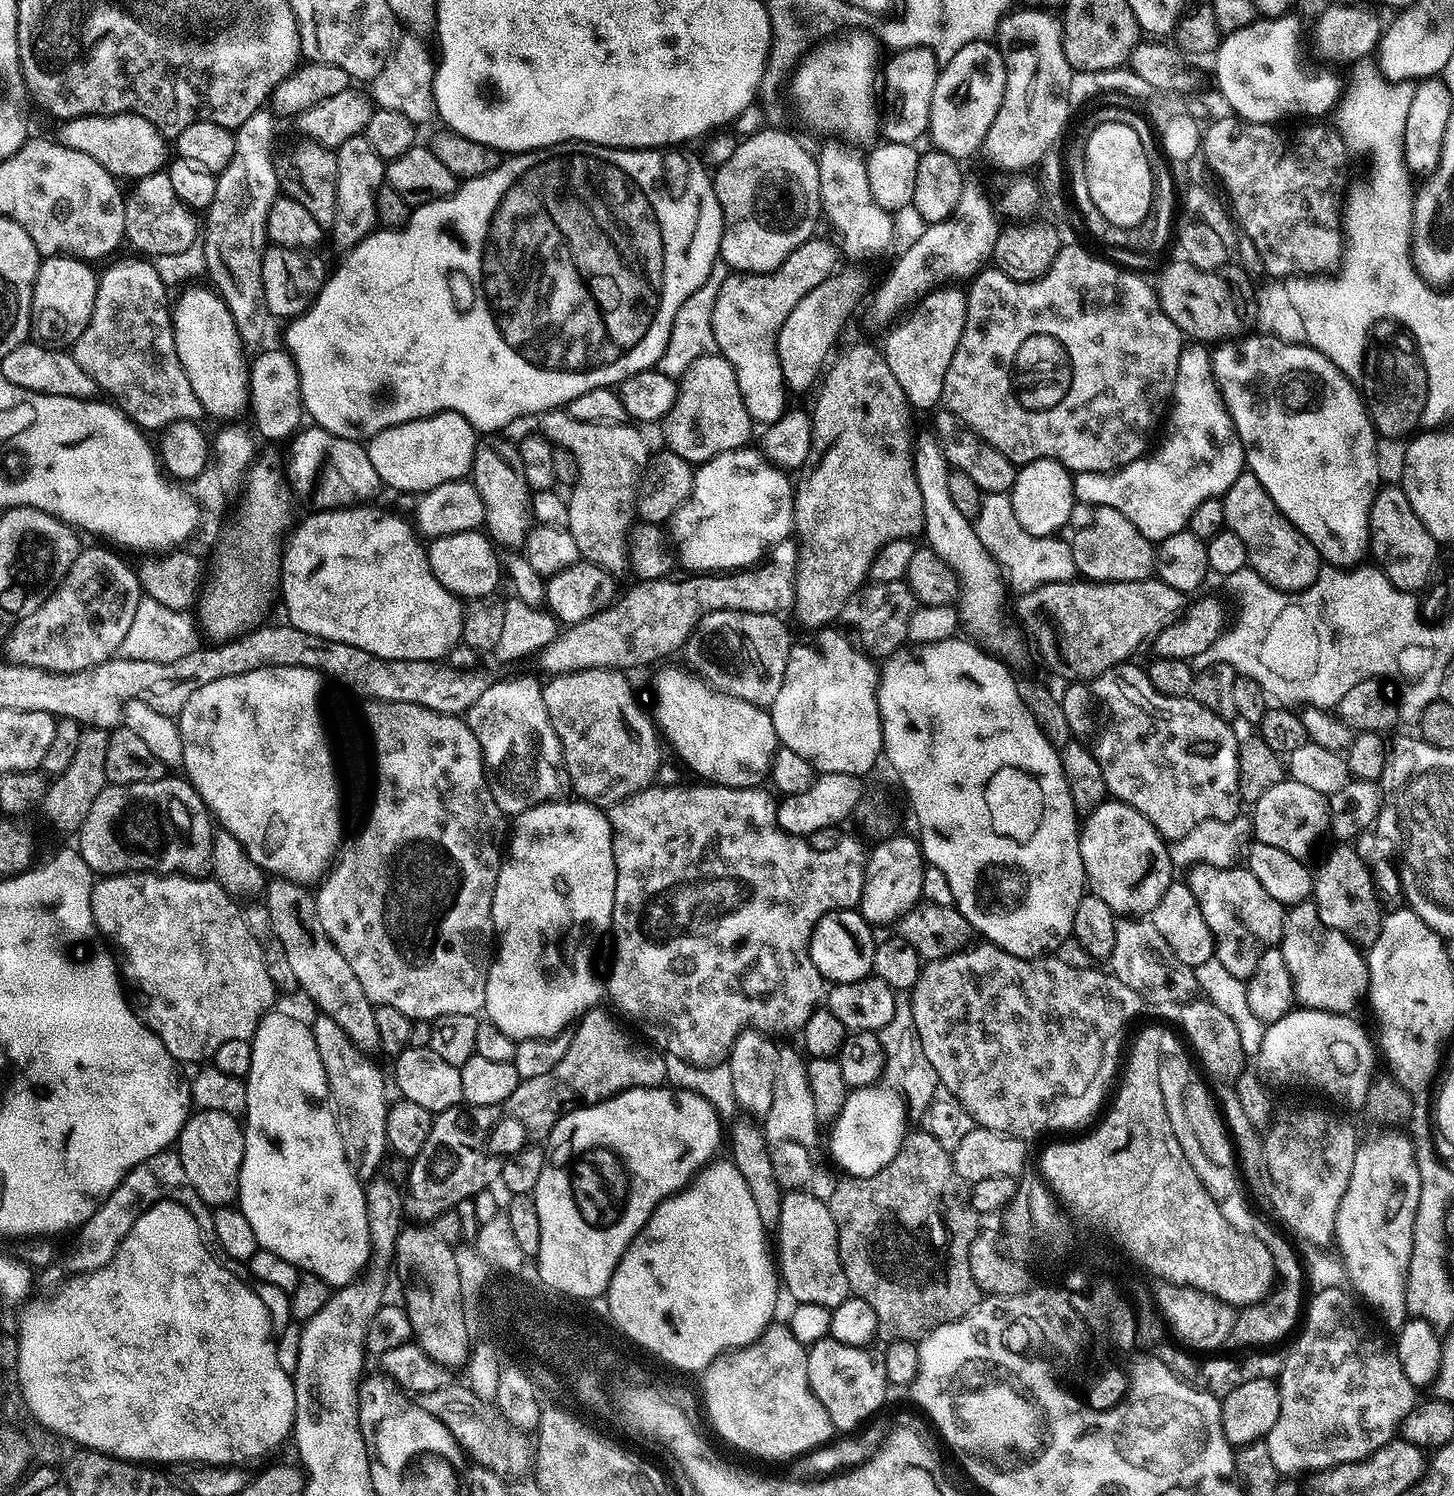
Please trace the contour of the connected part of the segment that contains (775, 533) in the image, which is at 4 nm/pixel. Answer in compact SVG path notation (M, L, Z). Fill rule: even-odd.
M752 446L743 448L735 448L729 452L718 454L714 458L710 458L704 464L699 465L695 469L692 477L692 497L676 511L675 516L670 521L670 536L678 547L678 560L681 565L685 564L689 573L697 572L730 572L737 568L747 568L756 563L778 542L789 539L793 535L796 523L794 522L794 506L796 505L796 493L794 484L788 481L789 473L785 469L776 467L763 451L752 449Z

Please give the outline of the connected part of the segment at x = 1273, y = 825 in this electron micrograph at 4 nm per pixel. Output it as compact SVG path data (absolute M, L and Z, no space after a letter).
M1291 778L1280 780L1278 786L1270 786L1270 790L1266 790L1262 798L1255 800L1251 808L1251 835L1259 843L1278 846L1278 850L1286 850L1286 854L1291 856L1307 857L1312 843L1330 828L1328 797L1318 794L1318 790L1310 790L1310 786L1302 786L1302 782Z

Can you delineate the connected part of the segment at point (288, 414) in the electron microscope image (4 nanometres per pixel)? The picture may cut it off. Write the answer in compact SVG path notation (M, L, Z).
M283 347L267 348L260 350L265 352L258 353L253 360L251 357L248 364L248 400L250 408L252 404L253 424L251 427L261 441L287 441L296 435L306 416L300 393L300 379L292 356Z

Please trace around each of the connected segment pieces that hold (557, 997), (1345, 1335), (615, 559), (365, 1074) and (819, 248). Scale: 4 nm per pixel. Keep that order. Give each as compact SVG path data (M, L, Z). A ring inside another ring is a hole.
M557 798L514 817L516 825L511 825L506 855L494 886L492 927L498 947L488 968L483 1015L517 1042L545 1040L549 1034L561 1033L568 1023L579 1021L584 1013L597 1007L606 992L601 977L596 977L592 959L600 939L605 939L612 926L616 881L612 823L597 805L579 798L568 799Z
M1338 1288L1322 1290L1313 1295L1309 1304L1307 1301L1302 1316L1304 1329L1284 1356L1284 1365L1278 1373L1278 1422L1274 1422L1266 1437L1270 1459L1281 1477L1300 1476L1303 1472L1323 1473L1340 1464L1356 1464L1359 1460L1367 1460L1382 1446L1397 1439L1404 1427L1406 1414L1410 1414L1418 1402L1418 1389L1410 1382L1410 1378L1406 1378L1406 1370L1402 1370L1402 1362L1395 1347L1383 1336L1385 1333L1379 1327L1376 1329L1360 1313L1361 1305L1347 1294L1345 1289Z
M567 410L539 413L539 431L557 448L570 450L578 461L578 478L571 485L568 501L568 533L578 542L581 557L596 564L608 574L628 572L630 533L637 523L636 494L640 478L650 459L648 444L631 423L602 426L594 422L578 422Z
M317 1015L310 1027L314 1034L314 1046L318 1046L318 1058L326 1070L328 1099L336 1114L338 1138L342 1138L342 1150L346 1150L346 1162L356 1171L361 1181L367 1182L377 1175L384 1152L389 1151L386 1138L386 1114L390 1097L384 1093L384 1076L373 1057L357 1048L353 1040L334 1022L334 1018Z
M813 238L798 246L798 250L772 272L733 271L726 282L722 282L718 298L714 298L712 329L716 352L734 366L742 402L753 422L760 426L773 424L786 411L786 389L776 353L776 339L782 330L782 322L786 322L790 310L794 310L814 286L826 282L826 278L837 271L837 245L831 239L820 239Z

